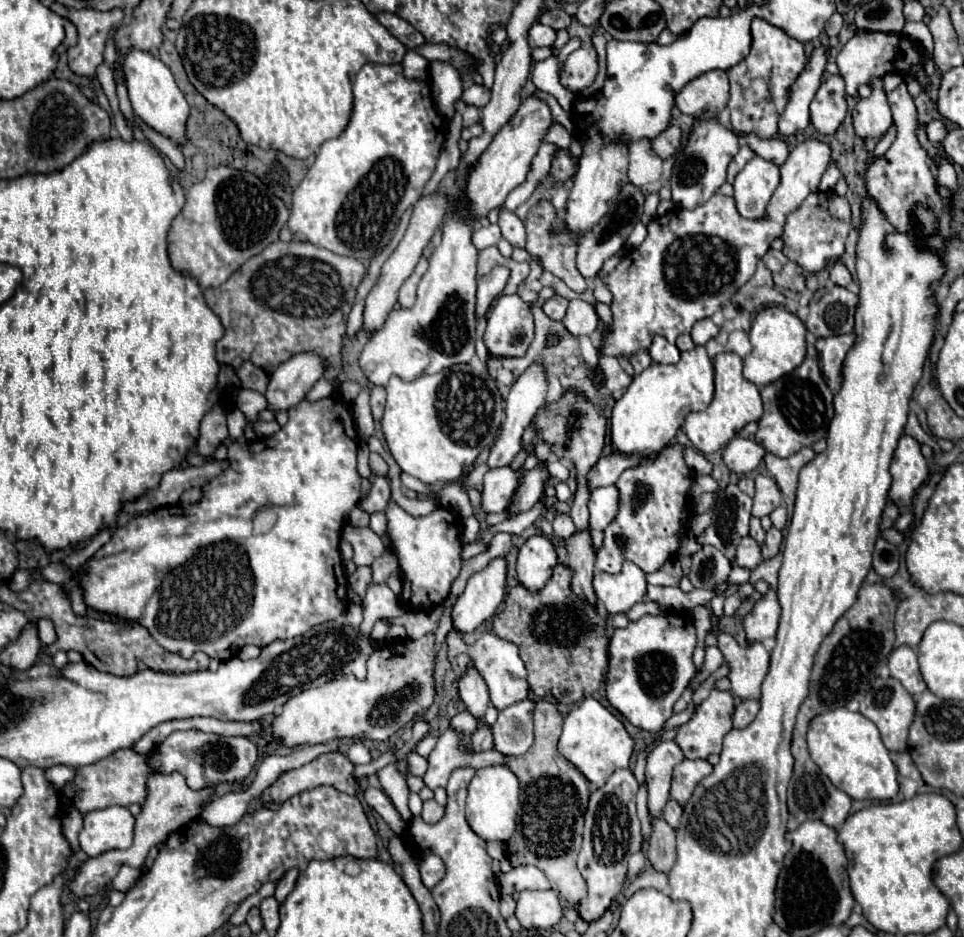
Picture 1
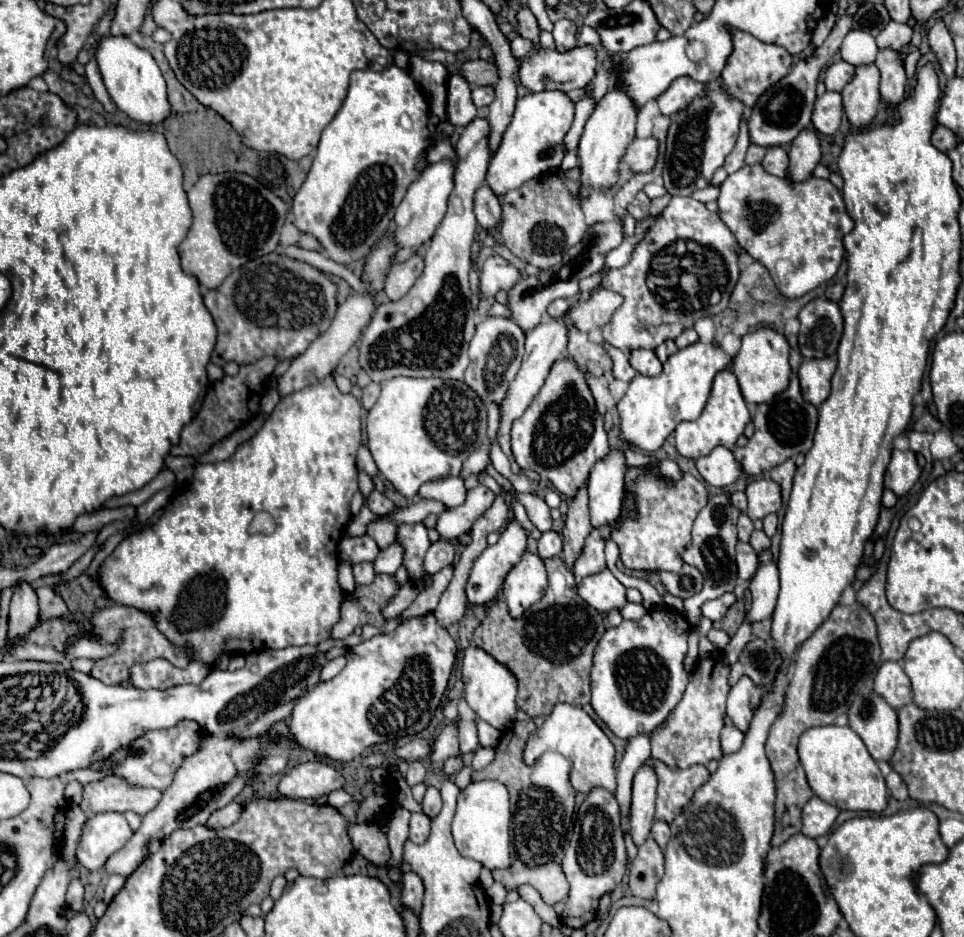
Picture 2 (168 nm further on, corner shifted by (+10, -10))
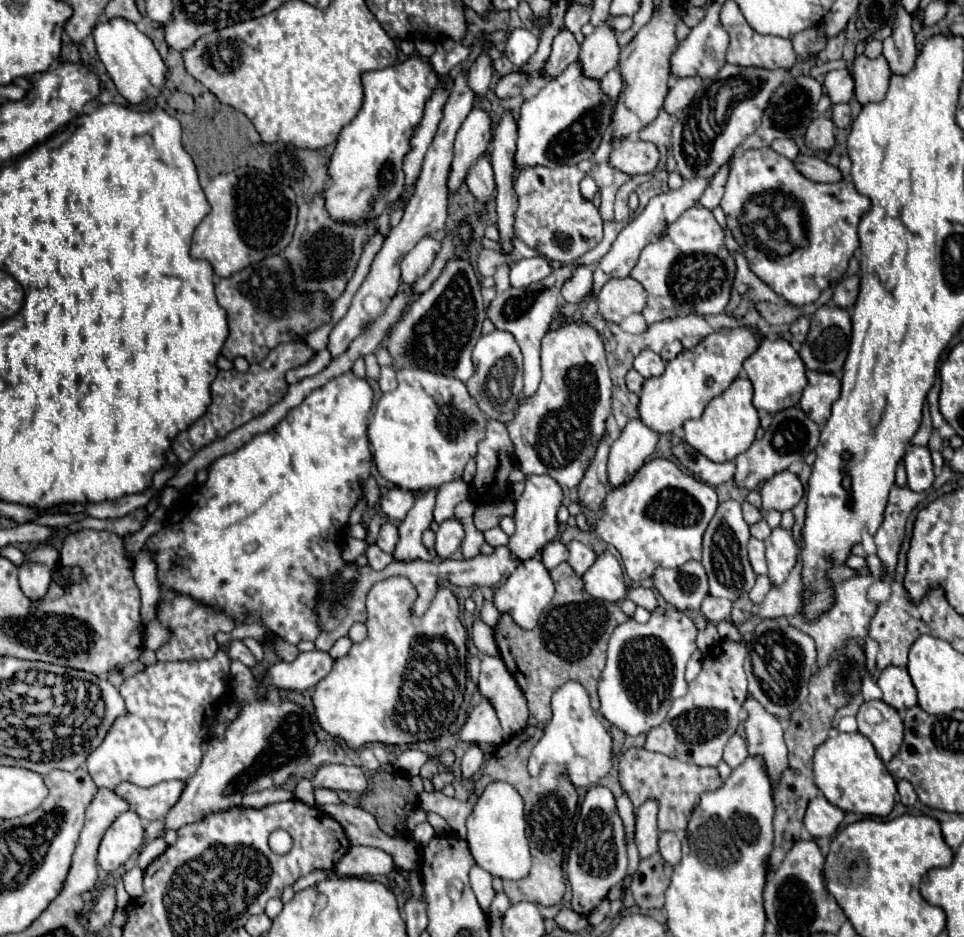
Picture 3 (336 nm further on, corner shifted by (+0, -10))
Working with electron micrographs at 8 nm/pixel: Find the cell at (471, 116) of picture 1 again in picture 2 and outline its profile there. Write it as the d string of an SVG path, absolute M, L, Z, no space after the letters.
M453 74L447 84L447 120L453 126L467 126L477 116L477 108L471 102L471 88L459 76Z

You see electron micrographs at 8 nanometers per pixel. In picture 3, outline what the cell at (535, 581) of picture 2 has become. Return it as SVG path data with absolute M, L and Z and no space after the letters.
M531 558L519 564L519 568L515 568L515 572L511 572L511 576L501 584L501 588L495 592L493 596L493 604L501 614L511 614L511 618L525 630L531 630L537 626L537 620L543 612L543 608L551 602L555 592L553 580L549 576L549 570L543 566L541 560Z

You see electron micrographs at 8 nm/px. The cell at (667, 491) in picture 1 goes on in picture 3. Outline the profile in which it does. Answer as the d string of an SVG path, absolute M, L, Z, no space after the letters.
M571 542L567 546L567 550L569 550L567 562L577 574L585 574L587 568L591 568L591 564L595 562L595 556L597 556L589 546L585 546L581 542Z

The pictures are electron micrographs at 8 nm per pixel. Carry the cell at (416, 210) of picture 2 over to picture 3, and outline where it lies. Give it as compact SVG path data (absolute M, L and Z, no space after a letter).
M475 106L469 116L463 120L457 140L455 140L455 158L451 166L451 176L449 176L449 192L457 192L461 182L465 180L467 174L467 164L475 160L475 156L485 154L489 142L493 138L491 132L491 116L487 110L481 106Z

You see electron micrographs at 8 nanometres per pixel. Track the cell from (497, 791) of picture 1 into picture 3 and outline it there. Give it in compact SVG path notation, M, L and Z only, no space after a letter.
M493 782L485 788L467 818L469 850L483 870L501 880L523 880L531 870L529 840L525 836L523 798L507 782Z

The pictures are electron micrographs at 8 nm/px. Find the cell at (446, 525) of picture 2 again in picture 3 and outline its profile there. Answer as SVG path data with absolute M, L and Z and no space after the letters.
M445 520L435 532L435 552L439 558L449 558L463 540L463 526L457 520Z

